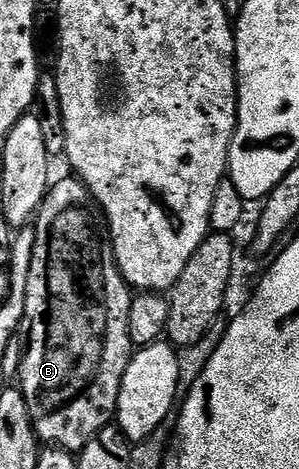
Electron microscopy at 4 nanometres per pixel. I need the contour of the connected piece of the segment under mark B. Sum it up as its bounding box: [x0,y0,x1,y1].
[19,175,133,453]

